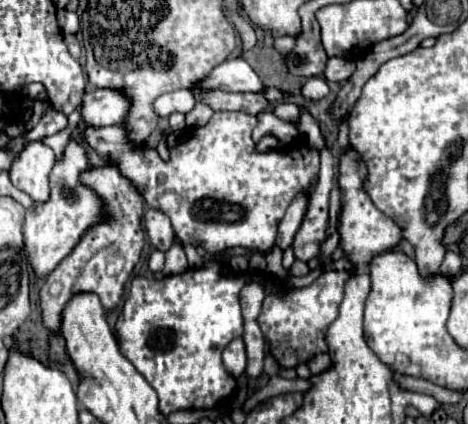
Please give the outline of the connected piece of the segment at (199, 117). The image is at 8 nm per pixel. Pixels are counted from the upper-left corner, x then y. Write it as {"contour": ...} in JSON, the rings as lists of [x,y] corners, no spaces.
{"contour":[[[197,101],[193,111],[189,111],[189,115],[187,115],[187,127],[201,127],[209,121],[211,115],[213,115],[213,109],[209,105],[205,105],[203,101]]]}

